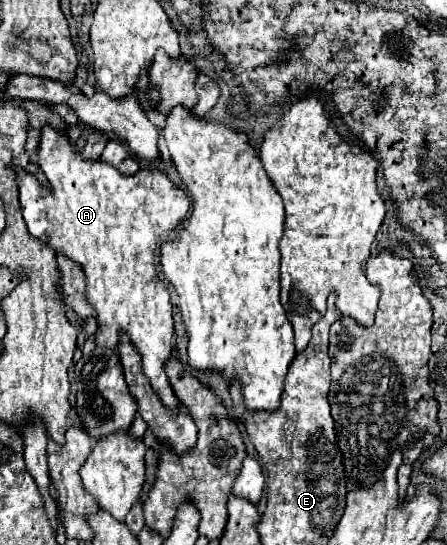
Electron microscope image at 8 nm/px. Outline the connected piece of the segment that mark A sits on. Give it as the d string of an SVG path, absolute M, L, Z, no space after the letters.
M52 126L42 128L42 138L38 146L38 164L44 170L48 186L42 186L34 174L28 172L28 184L18 184L20 190L20 206L28 230L34 238L50 244L56 252L66 254L70 260L80 262L86 272L86 296L88 302L98 312L98 332L96 344L114 348L118 344L118 330L124 330L132 344L142 354L144 374L150 378L150 384L158 392L160 400L176 408L178 398L168 382L164 372L164 364L170 358L172 350L172 336L174 336L174 322L172 322L172 304L170 292L156 268L156 244L160 238L174 230L184 216L188 214L190 202L168 176L158 168L142 168L138 174L124 176L114 166L102 160L88 160L80 152L76 152L76 144L66 134L58 134Z

